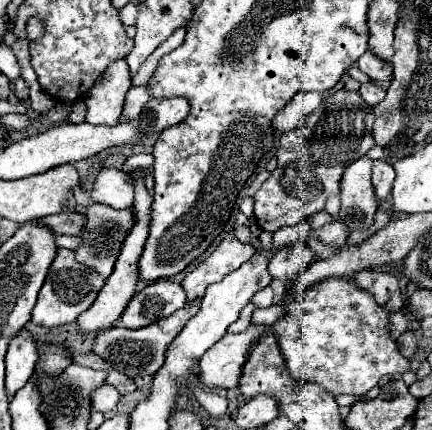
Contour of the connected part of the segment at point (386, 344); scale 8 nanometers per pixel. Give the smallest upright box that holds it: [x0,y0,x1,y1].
[274,278,410,396]

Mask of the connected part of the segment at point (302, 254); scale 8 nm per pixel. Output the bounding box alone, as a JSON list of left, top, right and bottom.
[268,242,314,280]

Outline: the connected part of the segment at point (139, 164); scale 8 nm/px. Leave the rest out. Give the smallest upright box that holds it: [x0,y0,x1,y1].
[122,154,154,172]

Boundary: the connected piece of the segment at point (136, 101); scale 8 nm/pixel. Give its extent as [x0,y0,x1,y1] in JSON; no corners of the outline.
[122,86,150,120]

